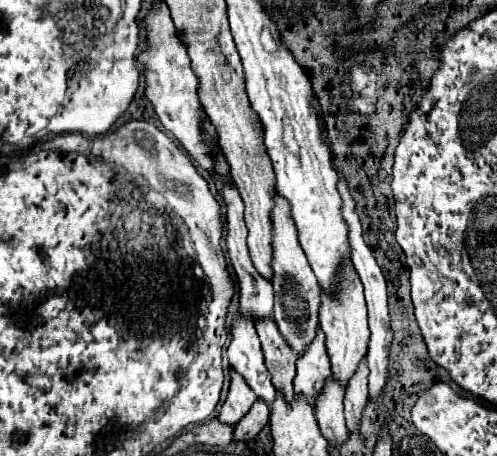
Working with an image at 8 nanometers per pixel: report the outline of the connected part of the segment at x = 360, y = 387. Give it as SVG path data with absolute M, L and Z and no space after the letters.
M367 358L359 362L359 370L351 376L351 382L347 382L347 392L345 392L345 420L347 420L347 430L355 430L359 426L361 412L367 402Z

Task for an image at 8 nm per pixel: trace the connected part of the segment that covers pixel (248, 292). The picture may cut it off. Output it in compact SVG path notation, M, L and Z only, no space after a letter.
M235 184L231 186L223 186L223 190L219 190L219 198L225 206L225 228L227 228L227 236L225 236L225 246L227 246L227 256L229 256L229 262L235 270L235 276L237 276L237 284L239 284L239 302L241 302L241 308L243 312L251 314L253 318L261 318L261 316L271 316L271 310L273 310L273 288L271 288L271 282L267 278L263 278L251 258L249 258L249 250L247 250L247 226L245 226L245 220L243 220L243 200L235 188Z

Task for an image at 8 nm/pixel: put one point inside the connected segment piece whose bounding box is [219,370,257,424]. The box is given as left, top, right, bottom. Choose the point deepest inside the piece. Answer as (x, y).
(239, 400)

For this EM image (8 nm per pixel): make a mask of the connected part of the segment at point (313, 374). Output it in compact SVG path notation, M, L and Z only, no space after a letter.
M317 330L315 340L303 354L297 356L297 376L295 376L295 392L305 394L309 404L315 402L315 396L321 392L325 378L331 374L331 364L327 362L327 348L323 330Z

